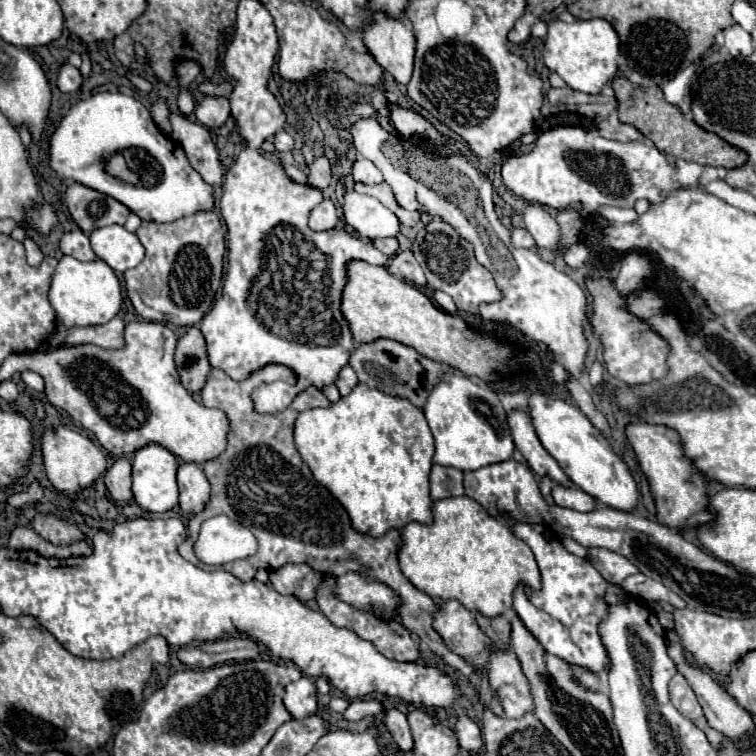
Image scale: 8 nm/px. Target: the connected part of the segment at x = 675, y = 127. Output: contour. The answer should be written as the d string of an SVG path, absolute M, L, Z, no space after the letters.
M622 77L612 79L612 89L614 89L616 101L618 101L618 109L616 109L618 119L622 123L634 125L664 155L692 161L698 165L712 165L712 167L726 167L726 169L734 169L734 167L740 167L746 163L746 153L726 145L726 141L722 141L720 137L714 137L714 133L706 133L702 127L694 125L694 121L686 121L678 107L664 101L660 89L656 89L656 87L640 89Z

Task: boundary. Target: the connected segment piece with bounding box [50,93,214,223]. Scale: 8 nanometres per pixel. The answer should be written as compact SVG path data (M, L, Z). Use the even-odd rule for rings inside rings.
M96 93L72 105L50 137L50 167L62 179L72 179L80 185L86 185L90 189L114 197L116 201L124 203L132 213L136 213L140 219L146 221L158 221L158 223L176 221L190 213L214 207L212 187L190 167L186 155L182 153L182 147L156 127L150 111L138 99L128 97L124 93ZM114 153L124 155L126 165L132 173L128 181L114 177L106 171L106 161Z

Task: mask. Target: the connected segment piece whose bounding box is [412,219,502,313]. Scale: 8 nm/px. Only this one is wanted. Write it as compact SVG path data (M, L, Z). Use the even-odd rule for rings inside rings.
M432 219L416 235L412 243L412 253L416 255L418 263L424 269L428 287L448 293L460 311L478 313L478 307L482 303L494 303L502 299L502 291L496 287L492 273L476 261L474 247L468 241L462 241L462 237L458 237L458 233L444 221Z

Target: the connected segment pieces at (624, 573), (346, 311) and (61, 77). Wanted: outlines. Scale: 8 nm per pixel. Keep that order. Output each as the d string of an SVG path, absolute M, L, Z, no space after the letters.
M590 547L586 559L598 569L598 573L614 585L620 585L628 575L638 573L636 565L630 563L626 557L608 551L608 549L600 549L600 547Z
M360 259L350 261L346 267L346 285L342 289L340 311L348 321L356 345L388 337L416 349L420 355L432 361L446 363L452 369L458 369L466 375L476 375L484 381L496 381L498 377L516 373L524 367L542 373L542 363L534 351L520 351L492 335L472 331L458 315L450 315L438 309L414 285L400 281L384 267L370 265Z
M64 63L58 71L58 79L56 79L56 85L62 93L72 93L76 91L80 85L82 85L82 75L76 67L72 67L70 63Z

